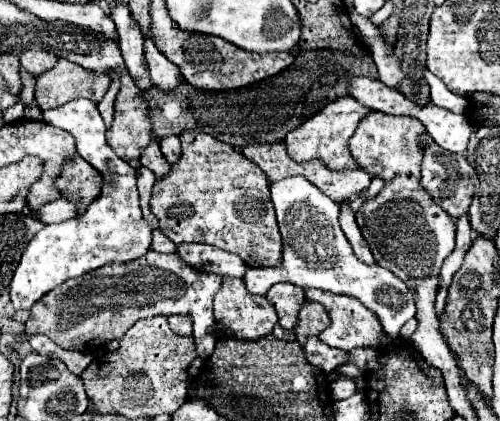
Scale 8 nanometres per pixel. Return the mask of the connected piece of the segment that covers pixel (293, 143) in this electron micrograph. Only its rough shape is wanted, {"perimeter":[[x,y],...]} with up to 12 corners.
{"perimeter":[[334,100],[286,136],[296,162],[358,168],[348,140],[368,114]]}

